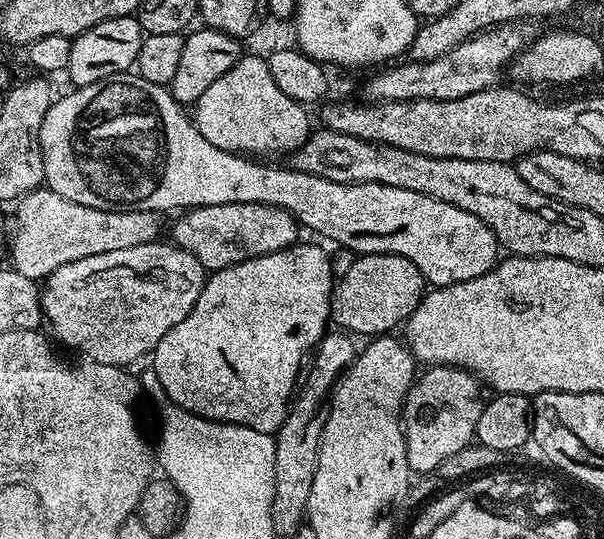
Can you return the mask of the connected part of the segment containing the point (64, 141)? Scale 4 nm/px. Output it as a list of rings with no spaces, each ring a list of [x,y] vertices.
[[[120,72],[116,76],[106,78],[102,82],[94,82],[85,88],[76,88],[72,90],[69,96],[53,99],[50,110],[42,122],[40,131],[40,149],[44,155],[44,178],[47,187],[53,192],[62,194],[70,202],[78,202],[82,206],[90,206],[98,210],[110,210],[111,212],[134,210],[146,210],[147,212],[159,212],[168,214],[171,208],[180,208],[176,210],[191,210],[193,208],[202,208],[206,204],[265,204],[266,206],[278,206],[286,210],[290,215],[296,217],[301,225],[304,224],[312,232],[321,232],[328,240],[333,240],[333,245],[348,248],[351,252],[373,256],[374,254],[390,254],[391,256],[401,256],[414,266],[418,266],[420,273],[424,275],[425,281],[432,286],[443,286],[446,284],[457,284],[466,282],[470,278],[478,278],[486,274],[493,266],[498,263],[498,245],[496,235],[489,230],[488,225],[474,218],[466,210],[458,210],[458,206],[450,206],[450,202],[442,202],[438,198],[430,198],[426,194],[418,194],[414,190],[402,190],[398,186],[386,186],[385,184],[339,184],[330,182],[326,178],[318,178],[314,174],[300,172],[297,168],[285,166],[285,168],[275,168],[272,164],[259,164],[259,159],[249,158],[244,154],[227,152],[202,138],[202,134],[197,130],[195,123],[190,119],[185,109],[176,101],[171,91],[163,84],[146,82],[138,74],[129,74]]]

